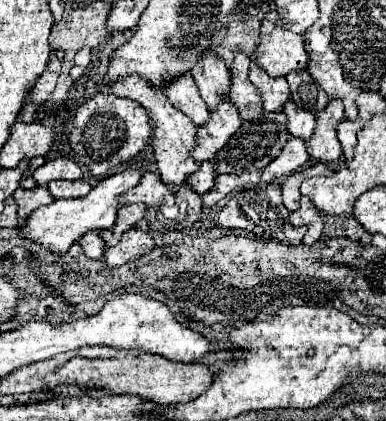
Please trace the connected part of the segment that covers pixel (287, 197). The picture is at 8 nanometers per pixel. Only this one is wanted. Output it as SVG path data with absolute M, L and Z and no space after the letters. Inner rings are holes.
M315 165L315 167L307 167L307 169L303 169L303 171L297 171L297 173L289 175L287 181L281 185L281 187L283 187L283 205L285 205L289 211L297 211L297 207L299 207L299 197L301 197L299 185L301 185L301 181L303 181L305 177L311 177L311 175L319 173L319 167L321 167L321 165Z

